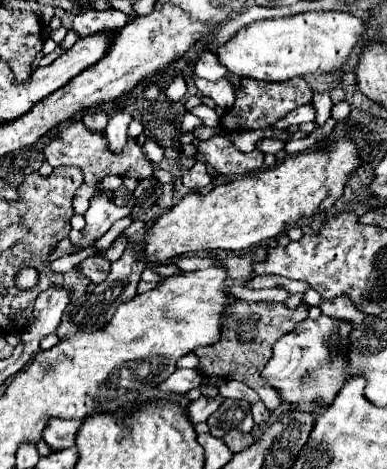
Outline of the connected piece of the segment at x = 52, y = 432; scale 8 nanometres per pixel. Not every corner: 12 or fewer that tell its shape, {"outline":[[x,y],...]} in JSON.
{"outline":[[51,417],[43,441],[61,451],[75,445],[81,423]]}

